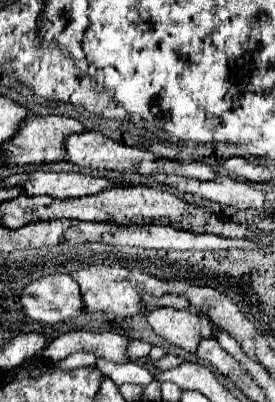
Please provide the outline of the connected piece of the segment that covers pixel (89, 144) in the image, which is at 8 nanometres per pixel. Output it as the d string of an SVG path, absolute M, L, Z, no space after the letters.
M100 132L72 134L66 138L66 158L78 166L90 166L100 170L132 170L138 166L134 160L128 162L128 148L114 142Z

